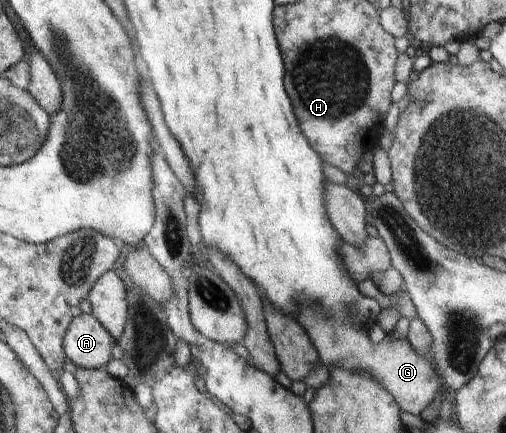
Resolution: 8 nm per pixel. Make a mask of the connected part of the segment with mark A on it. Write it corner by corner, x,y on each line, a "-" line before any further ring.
81,313
72,317
63,339
68,360
77,367
95,370
112,359
111,348
116,342
95,316

